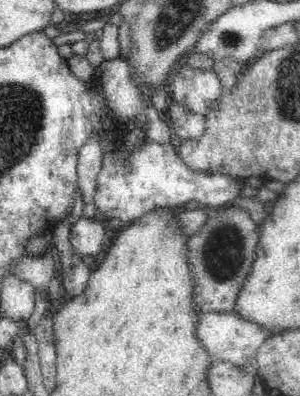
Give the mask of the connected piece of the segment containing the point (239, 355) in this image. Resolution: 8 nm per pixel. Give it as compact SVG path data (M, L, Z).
M214 312L201 314L198 325L196 325L196 338L213 358L236 364L255 376L258 375L258 368L256 368L257 349L270 338L270 332L266 332L262 326L258 326L258 324L248 321L234 312Z

